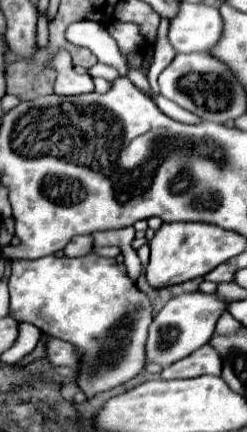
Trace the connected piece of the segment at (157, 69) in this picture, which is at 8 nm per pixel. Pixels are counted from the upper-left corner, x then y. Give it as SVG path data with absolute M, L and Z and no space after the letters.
M161 20L157 44L155 44L155 60L153 60L153 66L147 72L147 78L149 78L149 84L151 84L153 90L159 90L157 78L173 62L173 58L177 54L175 50L171 50L171 44L169 44L169 38L167 38L167 30L169 30L169 22L167 20Z

